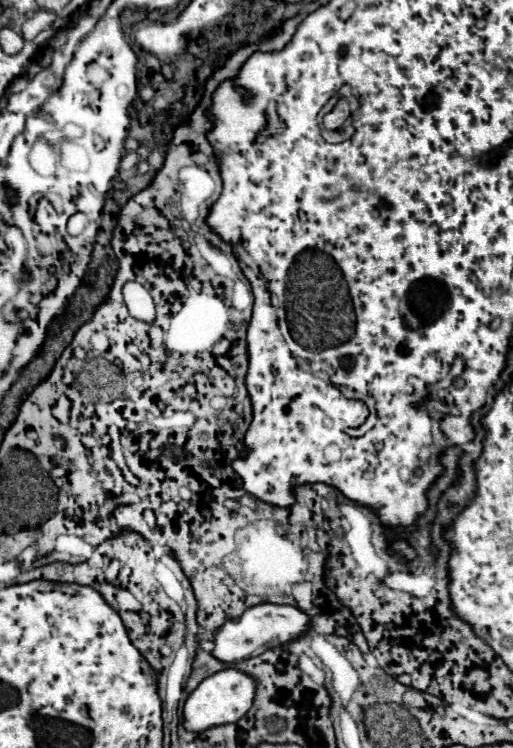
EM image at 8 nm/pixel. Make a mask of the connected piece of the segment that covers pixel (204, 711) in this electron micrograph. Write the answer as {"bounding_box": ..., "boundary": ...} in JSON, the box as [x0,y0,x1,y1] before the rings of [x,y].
{"bounding_box":[184,669,256,731],"boundary":[[[222,669],[210,677],[206,677],[196,691],[188,697],[186,707],[184,707],[184,727],[188,731],[206,731],[210,727],[216,725],[226,725],[226,723],[234,723],[240,717],[244,717],[248,713],[248,709],[252,707],[254,695],[256,693],[256,679],[250,677],[248,673],[240,671],[240,669]]]}

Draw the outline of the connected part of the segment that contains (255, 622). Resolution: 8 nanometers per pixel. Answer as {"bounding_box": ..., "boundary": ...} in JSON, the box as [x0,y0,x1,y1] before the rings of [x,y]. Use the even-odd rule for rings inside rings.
{"bounding_box":[212,603,312,663],"boundary":[[[272,603],[254,605],[254,607],[246,609],[244,615],[226,621],[218,629],[216,639],[214,639],[212,655],[216,659],[220,659],[220,661],[226,661],[226,663],[244,661],[244,659],[262,655],[266,649],[280,647],[280,645],[286,645],[286,643],[298,639],[300,635],[304,635],[310,629],[310,625],[312,625],[310,615],[306,615],[298,607],[292,607],[292,605],[272,605]]]}

